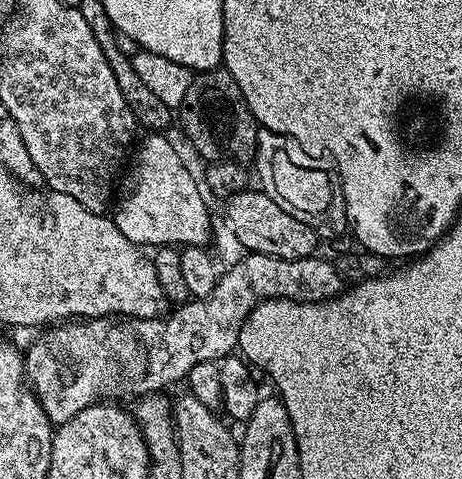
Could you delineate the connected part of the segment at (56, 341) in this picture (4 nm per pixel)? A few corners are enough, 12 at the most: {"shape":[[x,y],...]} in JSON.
{"shape":[[244,254],[158,319],[48,326],[25,379],[52,424],[182,384],[266,299],[321,303],[334,262]]}

